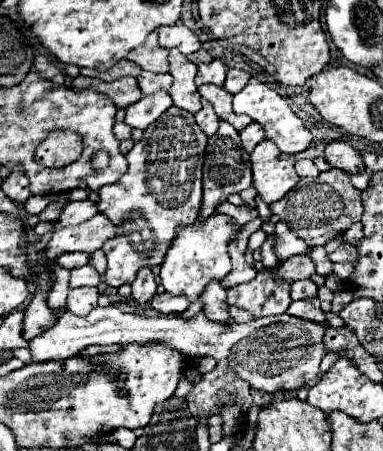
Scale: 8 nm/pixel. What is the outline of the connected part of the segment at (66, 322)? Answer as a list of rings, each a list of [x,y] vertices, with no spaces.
[[[113,306],[93,308],[89,316],[73,316],[65,310],[57,324],[43,332],[41,336],[29,342],[29,350],[33,354],[33,362],[45,360],[63,360],[69,356],[77,356],[85,346],[99,344],[129,344],[129,342],[165,342],[171,348],[183,352],[185,356],[209,356],[215,360],[227,360],[229,368],[237,374],[237,378],[247,380],[253,390],[275,392],[279,388],[297,390],[305,382],[315,380],[319,376],[319,364],[325,354],[323,336],[327,332],[327,324],[313,324],[311,320],[301,320],[291,314],[255,318],[251,322],[213,322],[203,312],[193,316],[191,320],[183,318],[145,318],[135,314],[125,314]]]

